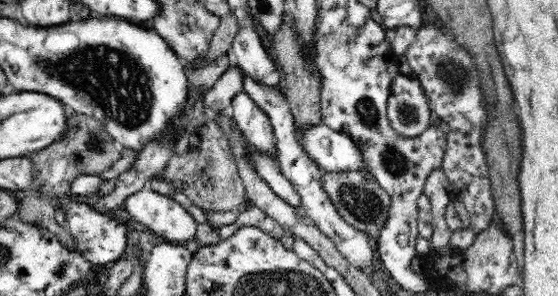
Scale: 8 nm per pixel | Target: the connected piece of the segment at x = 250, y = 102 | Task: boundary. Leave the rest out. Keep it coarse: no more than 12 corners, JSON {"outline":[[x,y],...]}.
{"outline":[[244,91],[232,98],[246,142],[276,159],[269,114]]}

